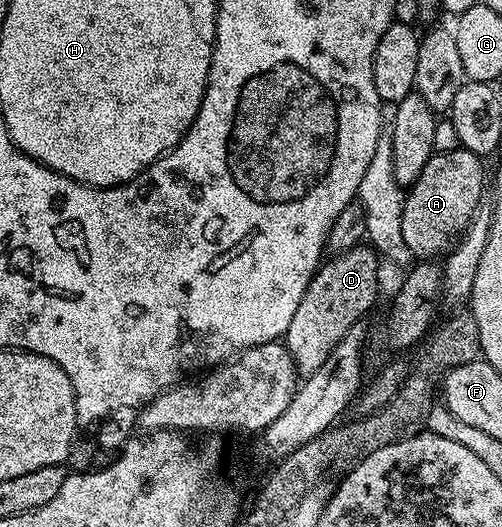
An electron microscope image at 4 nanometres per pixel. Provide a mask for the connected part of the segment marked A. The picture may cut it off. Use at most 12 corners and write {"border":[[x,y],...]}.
{"border":[[462,148],[431,155],[405,194],[411,256],[438,259],[471,225],[483,162]]}

